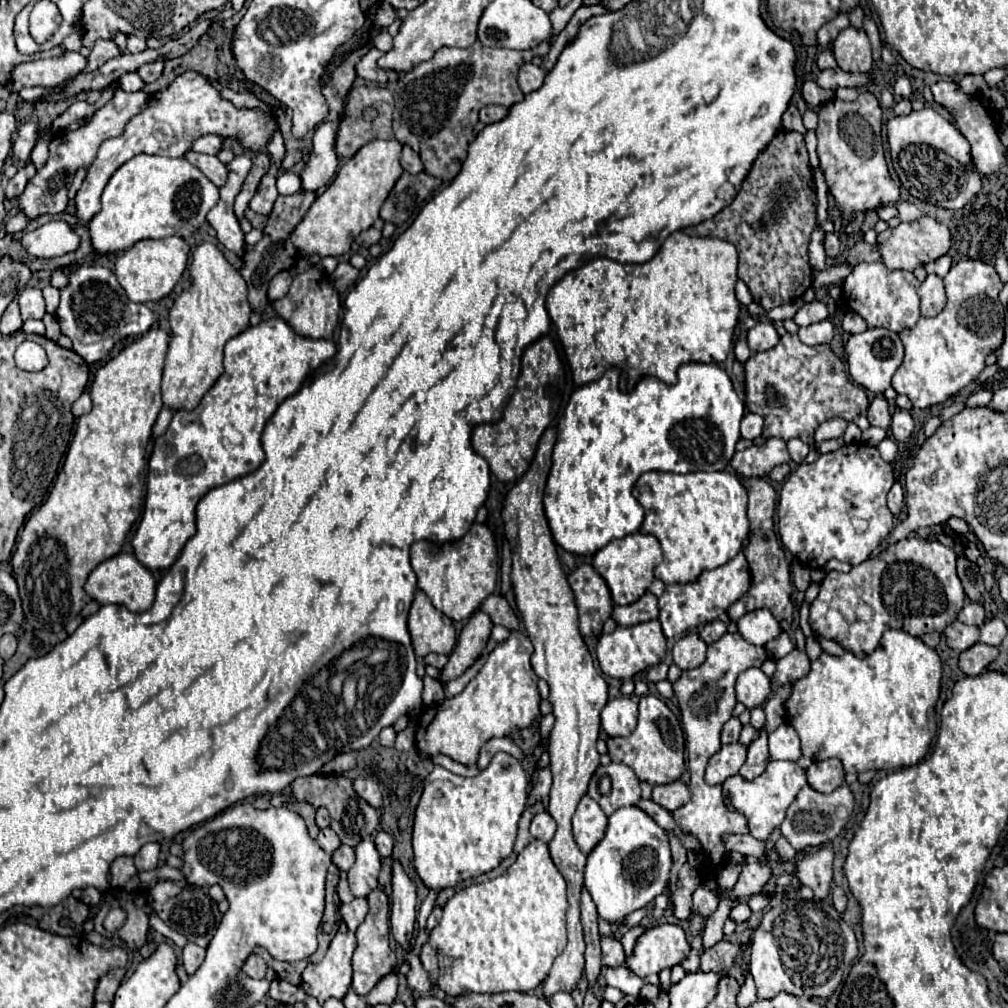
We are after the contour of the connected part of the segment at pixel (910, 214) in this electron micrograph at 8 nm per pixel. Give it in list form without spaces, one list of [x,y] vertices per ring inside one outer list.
[[[899,202],[897,210],[899,210],[901,222],[913,222],[913,220],[917,220],[917,218],[923,216],[923,212],[915,204],[911,204],[911,202]]]

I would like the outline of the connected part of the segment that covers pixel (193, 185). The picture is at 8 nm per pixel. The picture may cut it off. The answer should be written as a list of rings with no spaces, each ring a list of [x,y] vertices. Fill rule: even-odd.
[[[137,154],[129,162],[125,162],[107,182],[103,196],[101,196],[101,210],[89,222],[89,234],[95,252],[121,252],[129,250],[139,240],[147,238],[165,238],[165,236],[189,236],[193,234],[203,222],[211,206],[219,202],[219,188],[193,164],[185,158],[167,158],[167,156],[147,156]]]

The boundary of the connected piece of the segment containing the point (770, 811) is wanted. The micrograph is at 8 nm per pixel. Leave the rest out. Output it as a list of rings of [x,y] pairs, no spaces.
[[[771,760],[767,770],[763,772],[763,776],[755,778],[755,782],[743,782],[743,778],[739,778],[739,774],[735,774],[723,782],[723,790],[725,790],[725,794],[731,796],[731,808],[743,812],[749,818],[751,836],[755,836],[759,840],[767,840],[771,830],[783,822],[789,804],[795,800],[797,792],[805,784],[807,784],[805,770],[797,762]]]

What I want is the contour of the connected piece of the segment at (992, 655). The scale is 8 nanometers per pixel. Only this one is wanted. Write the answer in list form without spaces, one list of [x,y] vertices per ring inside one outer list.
[[[975,644],[971,646],[969,650],[961,652],[959,656],[959,666],[965,674],[969,676],[975,676],[975,674],[981,674],[983,670],[987,670],[987,666],[999,656],[999,650],[995,646],[989,646],[989,644]]]

